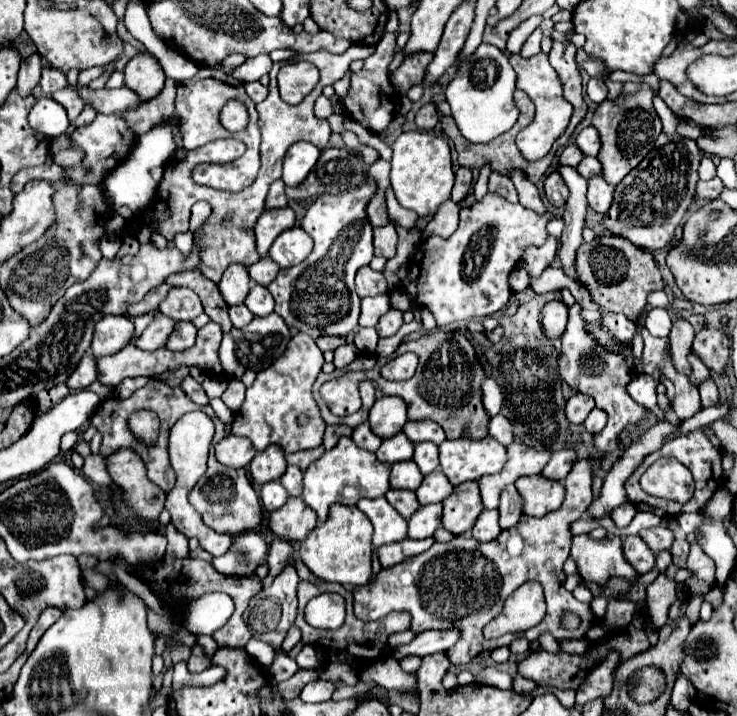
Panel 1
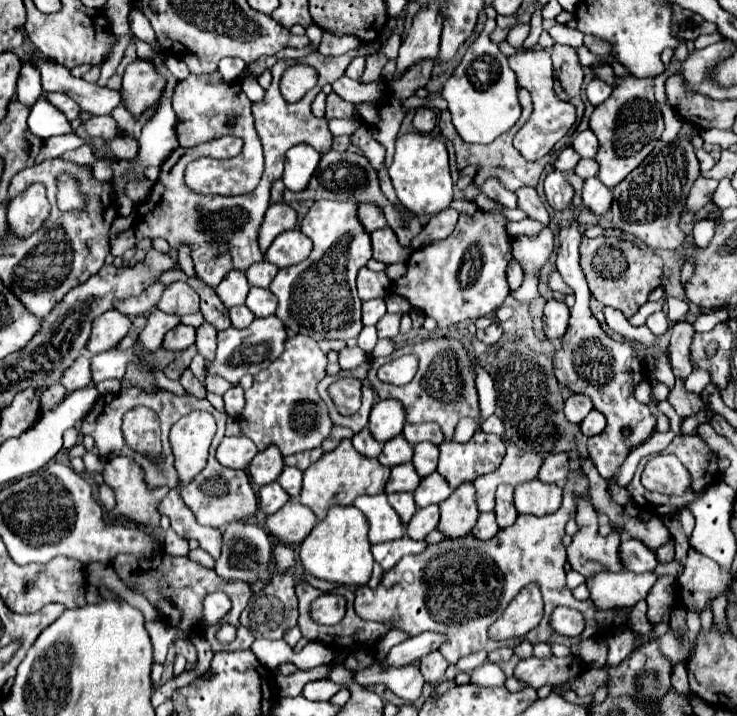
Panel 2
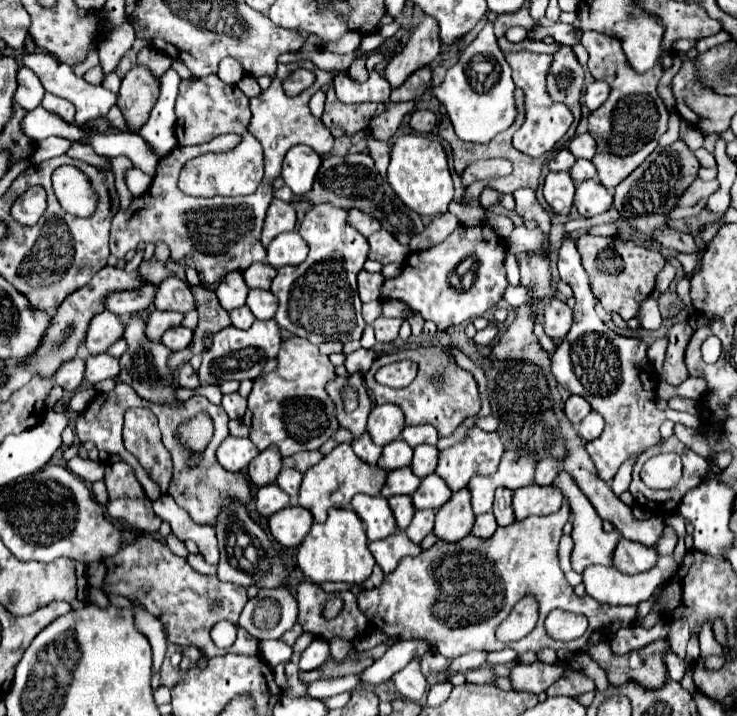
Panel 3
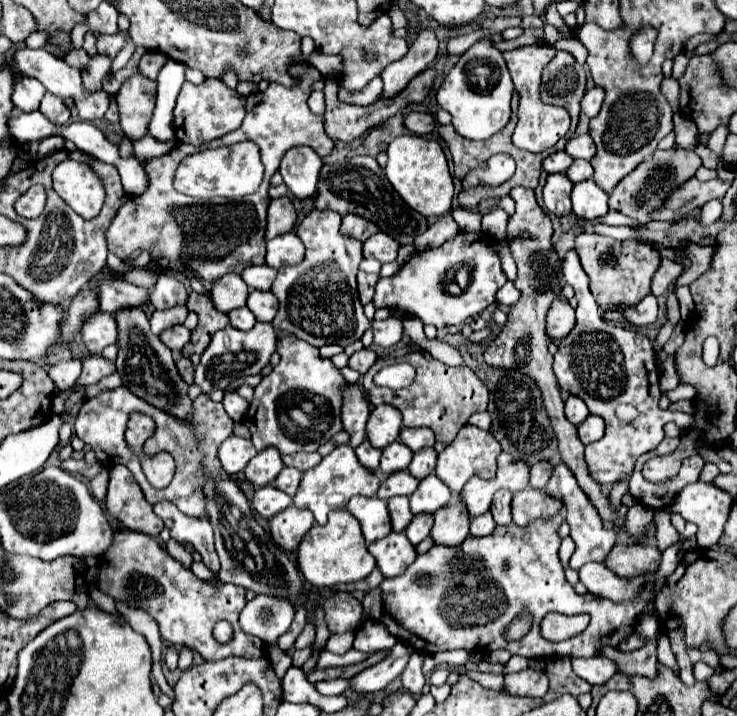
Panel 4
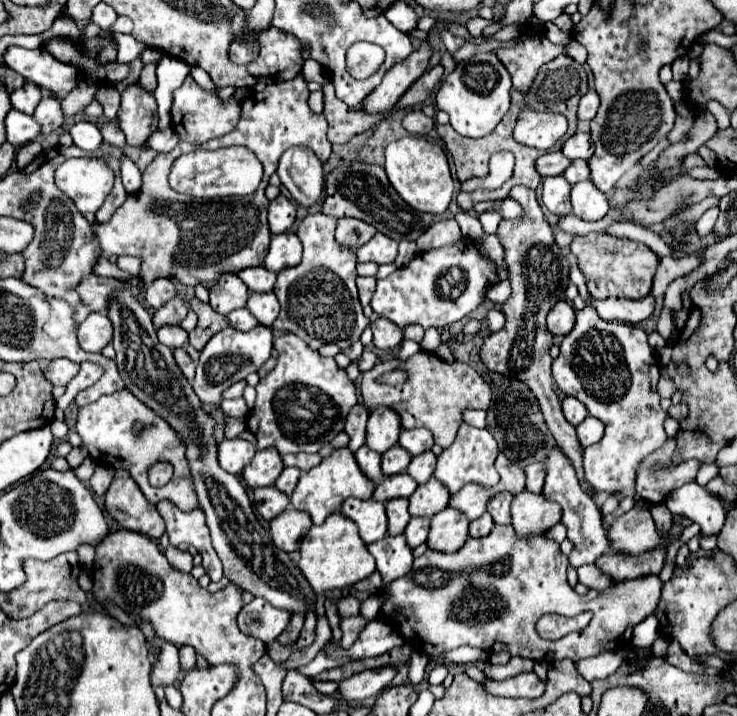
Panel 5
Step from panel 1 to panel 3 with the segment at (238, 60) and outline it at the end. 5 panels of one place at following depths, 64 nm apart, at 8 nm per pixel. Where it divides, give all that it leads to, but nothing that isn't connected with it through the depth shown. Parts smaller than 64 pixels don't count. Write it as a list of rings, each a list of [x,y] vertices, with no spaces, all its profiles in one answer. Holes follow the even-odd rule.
[[[224,58],[218,68],[217,75],[228,85],[236,85],[244,76],[241,64],[234,58]]]

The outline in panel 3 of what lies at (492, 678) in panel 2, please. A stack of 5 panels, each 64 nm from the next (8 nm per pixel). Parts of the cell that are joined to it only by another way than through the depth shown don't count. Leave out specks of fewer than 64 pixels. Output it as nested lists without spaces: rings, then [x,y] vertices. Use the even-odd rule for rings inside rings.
[[[478,668],[478,670],[468,670],[466,672],[466,680],[468,682],[476,682],[476,684],[488,684],[488,680],[492,680],[496,674],[490,668]]]

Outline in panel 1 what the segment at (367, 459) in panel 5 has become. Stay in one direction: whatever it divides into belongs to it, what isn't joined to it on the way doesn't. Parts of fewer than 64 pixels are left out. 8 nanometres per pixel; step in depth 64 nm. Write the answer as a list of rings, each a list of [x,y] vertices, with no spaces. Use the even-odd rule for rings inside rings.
[[[368,422],[360,424],[360,428],[354,428],[352,440],[356,442],[356,446],[358,446],[358,448],[368,450],[368,452],[376,452],[376,450],[380,448],[380,444],[382,444],[382,440],[380,440],[372,430],[370,430]]]

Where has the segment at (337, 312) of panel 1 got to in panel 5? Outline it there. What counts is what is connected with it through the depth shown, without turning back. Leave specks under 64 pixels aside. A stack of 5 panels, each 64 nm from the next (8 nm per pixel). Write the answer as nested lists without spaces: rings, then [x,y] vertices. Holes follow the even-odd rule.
[[[310,214],[298,226],[298,238],[304,246],[304,258],[296,268],[284,268],[278,274],[274,294],[280,300],[280,314],[272,324],[276,330],[294,332],[312,350],[324,344],[348,348],[358,342],[370,320],[362,314],[356,290],[356,256],[340,248],[334,240],[336,220],[326,214]]]

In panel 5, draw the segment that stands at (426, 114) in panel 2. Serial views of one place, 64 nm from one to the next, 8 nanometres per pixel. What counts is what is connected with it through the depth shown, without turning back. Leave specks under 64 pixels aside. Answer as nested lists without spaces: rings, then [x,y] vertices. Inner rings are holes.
[[[412,110],[406,114],[406,118],[402,120],[404,128],[410,132],[410,134],[418,134],[418,136],[424,136],[428,134],[432,128],[434,128],[434,120],[428,118],[424,112],[420,110]]]

